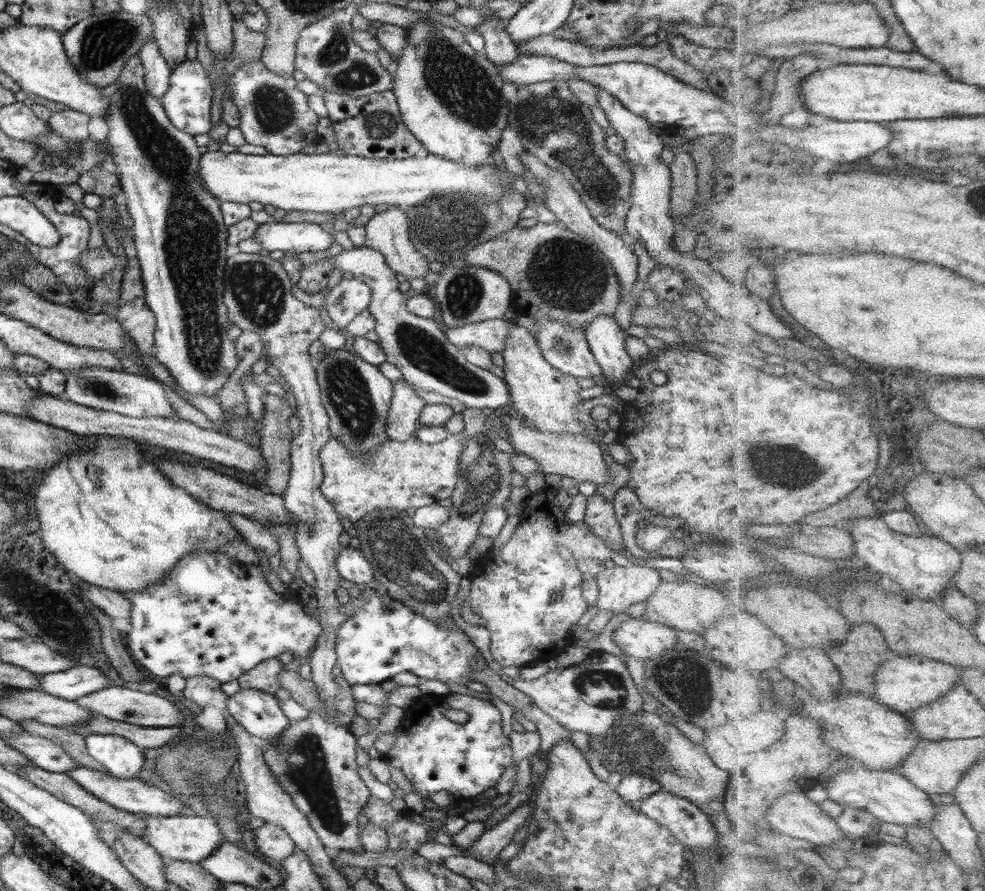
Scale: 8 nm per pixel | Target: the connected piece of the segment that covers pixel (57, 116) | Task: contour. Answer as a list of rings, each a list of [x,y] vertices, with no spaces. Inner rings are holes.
[[[71,109],[54,112],[48,120],[52,130],[56,130],[70,144],[80,144],[88,139],[88,127],[92,122],[93,119],[87,114]]]

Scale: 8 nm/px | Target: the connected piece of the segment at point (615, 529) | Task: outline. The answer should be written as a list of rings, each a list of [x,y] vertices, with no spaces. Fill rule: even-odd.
[[[593,495],[586,497],[585,524],[591,532],[607,543],[608,549],[620,553],[620,549],[626,549],[621,532],[621,526],[616,520],[613,502],[609,502],[602,496]]]

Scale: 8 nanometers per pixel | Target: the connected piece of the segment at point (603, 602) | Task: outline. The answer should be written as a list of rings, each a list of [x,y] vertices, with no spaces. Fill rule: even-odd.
[[[614,566],[593,576],[598,584],[595,606],[598,609],[624,612],[631,604],[645,602],[662,582],[656,569],[642,566]]]

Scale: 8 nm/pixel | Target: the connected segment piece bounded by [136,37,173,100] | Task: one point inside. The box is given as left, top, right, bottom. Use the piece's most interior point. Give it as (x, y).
(156, 71)

